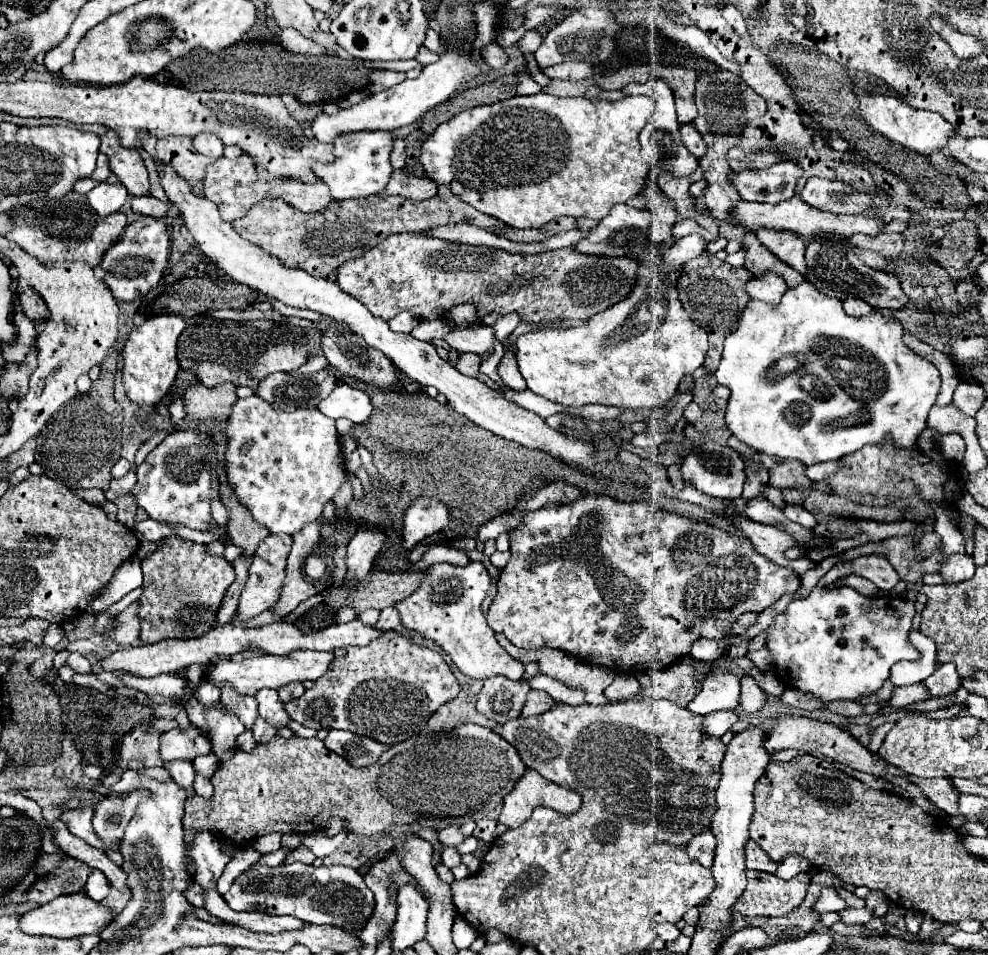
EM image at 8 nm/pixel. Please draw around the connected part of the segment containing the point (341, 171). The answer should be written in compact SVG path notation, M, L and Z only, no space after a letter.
M358 131L358 133L340 135L334 141L336 161L330 165L316 163L314 173L330 187L332 197L336 201L380 195L386 189L386 183L392 175L392 165L390 165L392 141L394 135L390 131Z

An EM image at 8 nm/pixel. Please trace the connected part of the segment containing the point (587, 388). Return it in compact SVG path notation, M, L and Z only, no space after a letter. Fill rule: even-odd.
M692 233L692 235L688 235L688 237L682 237L682 239L678 239L672 247L668 247L668 249L664 251L661 265L656 264L656 267L640 265L640 267L638 267L638 283L636 283L634 291L630 291L630 297L618 301L614 307L610 307L610 309L606 309L606 311L602 311L602 313L598 313L598 315L592 315L590 319L586 319L584 323L580 323L580 325L576 325L576 327L566 327L566 329L562 329L562 327L540 327L540 329L536 329L536 331L530 331L530 333L520 335L520 337L516 339L516 357L518 357L518 369L520 369L522 377L526 379L528 389L534 391L536 395L546 397L546 399L550 399L550 401L554 401L554 403L560 403L560 405L564 405L564 407L568 407L568 409L580 409L580 407L590 405L590 403L598 403L598 405L606 405L606 407L626 407L626 409L658 409L658 407L664 407L664 405L674 397L674 393L676 393L676 389L678 389L678 383L680 383L686 375L692 375L692 373L704 363L704 359L706 359L706 351L708 351L708 333L706 333L702 327L698 327L698 323L694 323L694 321L686 315L686 311L684 311L684 307L682 307L682 301L678 299L678 271L682 271L682 267L684 267L690 259L702 255L704 251L706 251L706 241L704 241L698 233ZM661 298L662 310L648 309L648 303L650 303L652 299L658 300Z

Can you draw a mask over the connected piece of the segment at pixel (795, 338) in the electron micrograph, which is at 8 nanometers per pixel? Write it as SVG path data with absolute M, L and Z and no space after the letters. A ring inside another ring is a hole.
M808 281L800 283L796 289L788 289L778 307L770 307L770 303L762 303L758 299L752 299L746 305L738 329L724 341L724 353L714 377L720 385L730 389L726 425L730 427L732 435L760 453L774 455L778 459L798 459L804 465L840 459L862 449L864 445L882 445L888 439L898 449L912 449L922 431L928 427L926 417L940 389L938 369L902 343L900 321L886 321L878 313L850 317L842 309L840 299L828 297ZM826 343L838 343L842 351L862 355L862 367L870 367L870 371L846 375L850 383L842 387L842 383L834 379L830 355L822 355L822 351L826 351ZM782 357L796 357L802 367L788 375L776 377L774 365Z

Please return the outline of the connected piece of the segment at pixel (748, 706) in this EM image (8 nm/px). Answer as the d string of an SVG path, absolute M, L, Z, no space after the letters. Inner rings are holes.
M746 673L742 677L742 699L740 699L740 705L746 713L754 713L758 711L764 703L766 703L766 693L756 685L754 677L750 673Z

